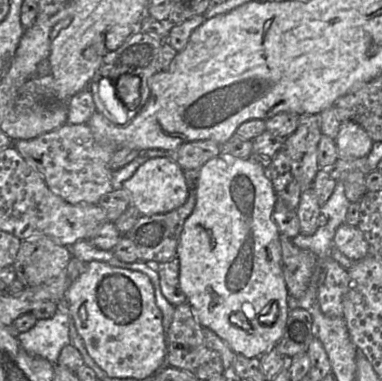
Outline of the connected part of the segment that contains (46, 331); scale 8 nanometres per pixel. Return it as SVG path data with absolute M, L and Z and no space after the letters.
M65 302L57 303L55 315L48 319L38 319L28 331L17 333L22 347L30 354L57 363L63 347L70 344L71 313Z

